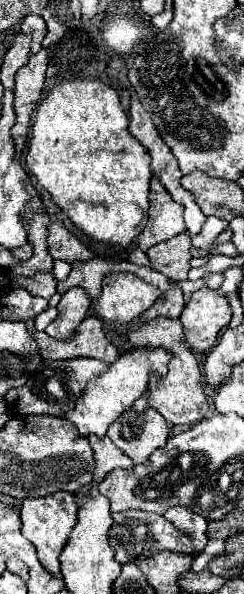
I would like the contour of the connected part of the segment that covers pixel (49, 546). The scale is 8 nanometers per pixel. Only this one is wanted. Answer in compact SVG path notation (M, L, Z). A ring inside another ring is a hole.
M55 492L47 498L31 498L23 500L21 506L21 522L23 522L23 536L37 548L39 562L45 566L45 570L61 578L61 562L59 554L63 552L63 546L67 544L75 524L77 524L77 506L69 492Z

